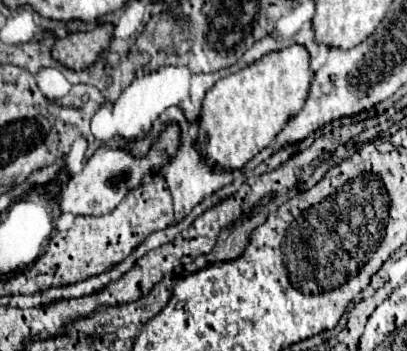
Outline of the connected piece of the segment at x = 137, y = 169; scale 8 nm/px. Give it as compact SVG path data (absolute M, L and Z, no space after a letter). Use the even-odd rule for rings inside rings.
M170 125L162 135L160 135L160 141L152 145L150 153L146 159L134 159L130 153L122 151L122 149L108 149L108 147L100 147L94 151L94 155L86 161L82 173L74 175L66 189L62 191L60 195L60 201L58 201L58 207L60 207L60 213L74 213L76 217L78 215L104 215L104 213L110 213L122 199L124 195L142 185L142 181L150 175L150 169L152 167L160 167L164 165L178 149L178 127L176 125Z

